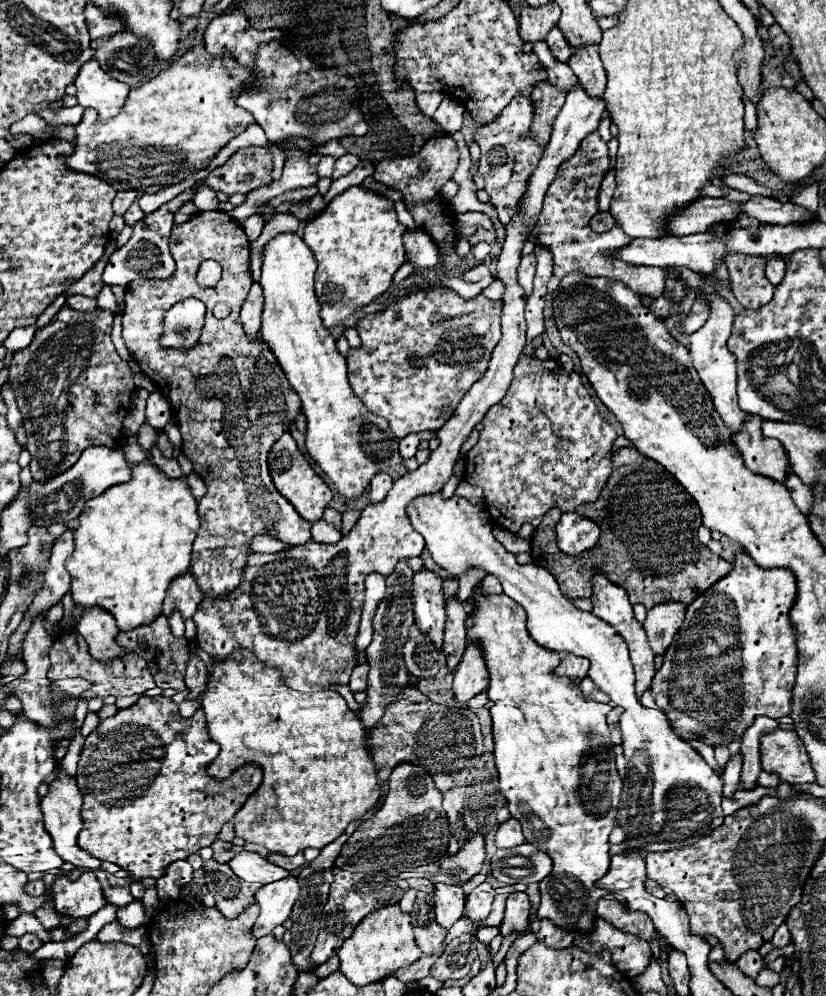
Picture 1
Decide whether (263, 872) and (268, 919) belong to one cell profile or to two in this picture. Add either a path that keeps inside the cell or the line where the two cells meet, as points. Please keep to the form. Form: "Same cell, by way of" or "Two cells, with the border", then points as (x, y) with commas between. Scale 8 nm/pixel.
Two cells, with the border (261, 885), (269, 884), (273, 881), (278, 881), (279, 879), (284, 879), (291, 873)

